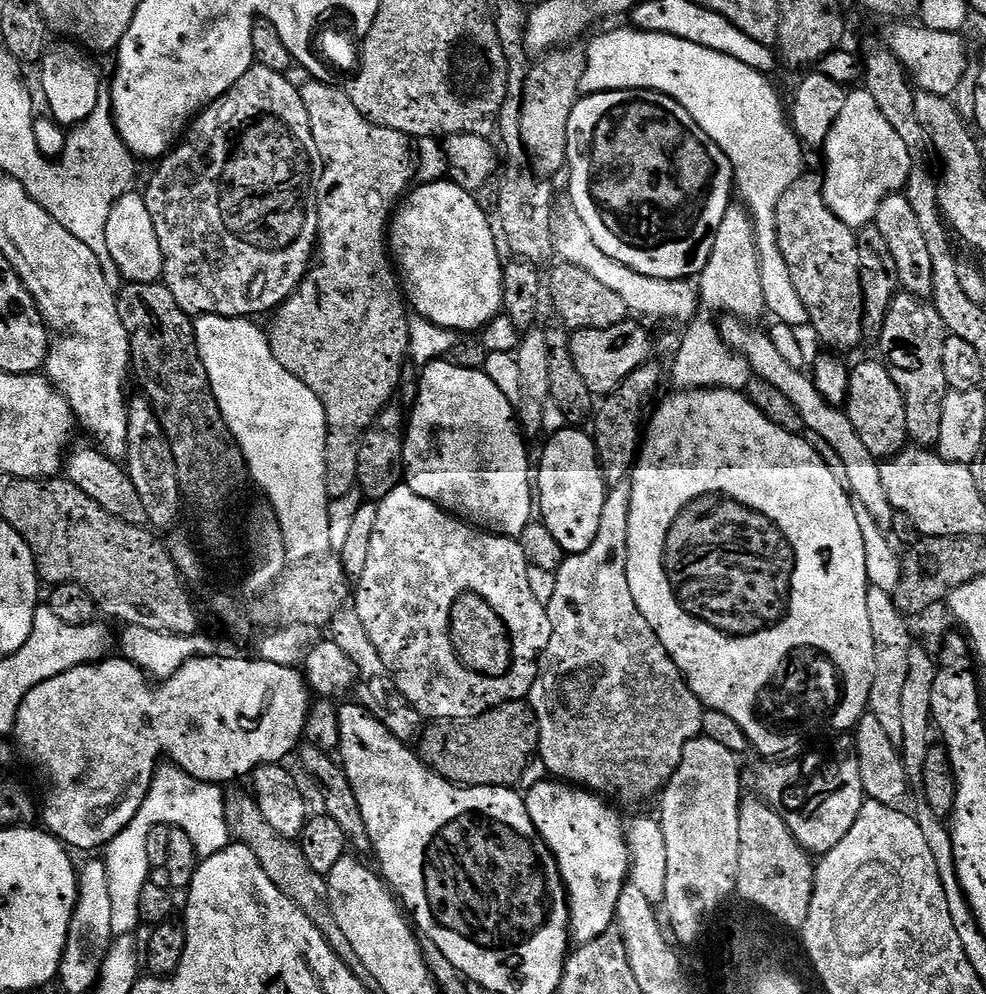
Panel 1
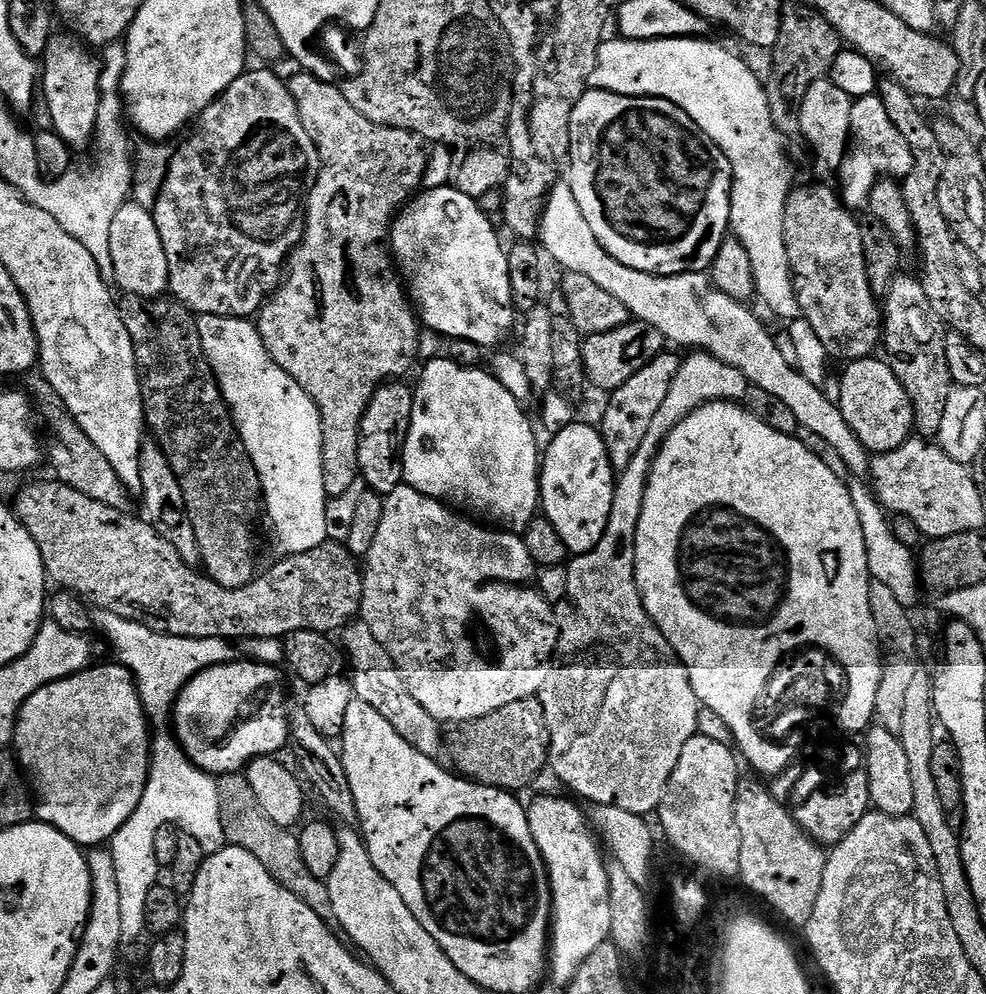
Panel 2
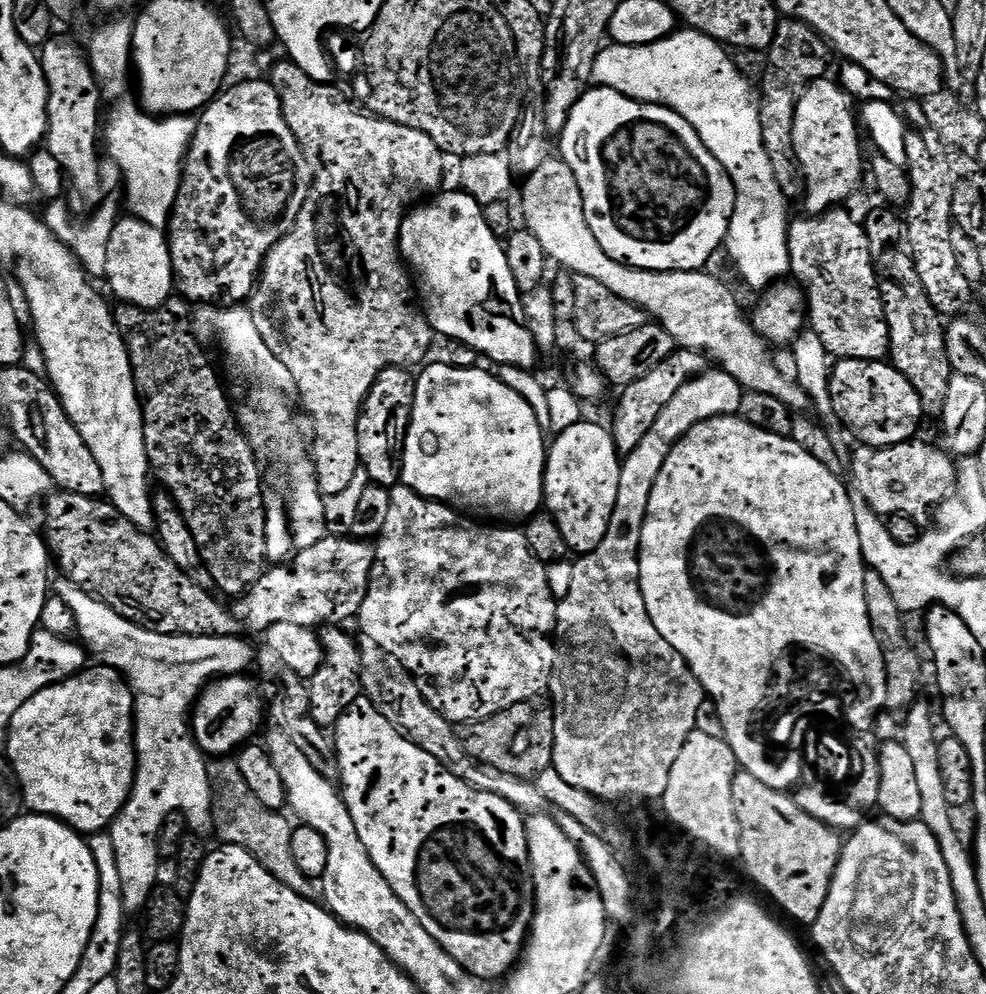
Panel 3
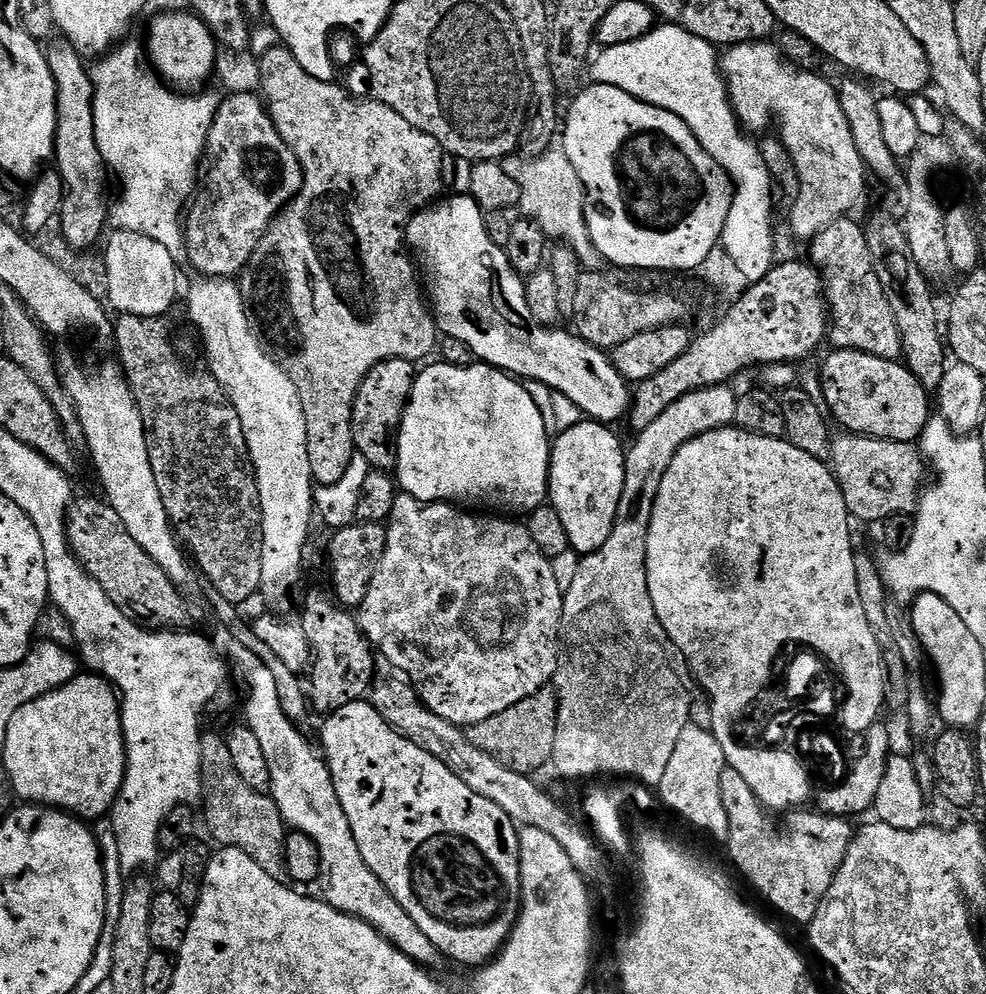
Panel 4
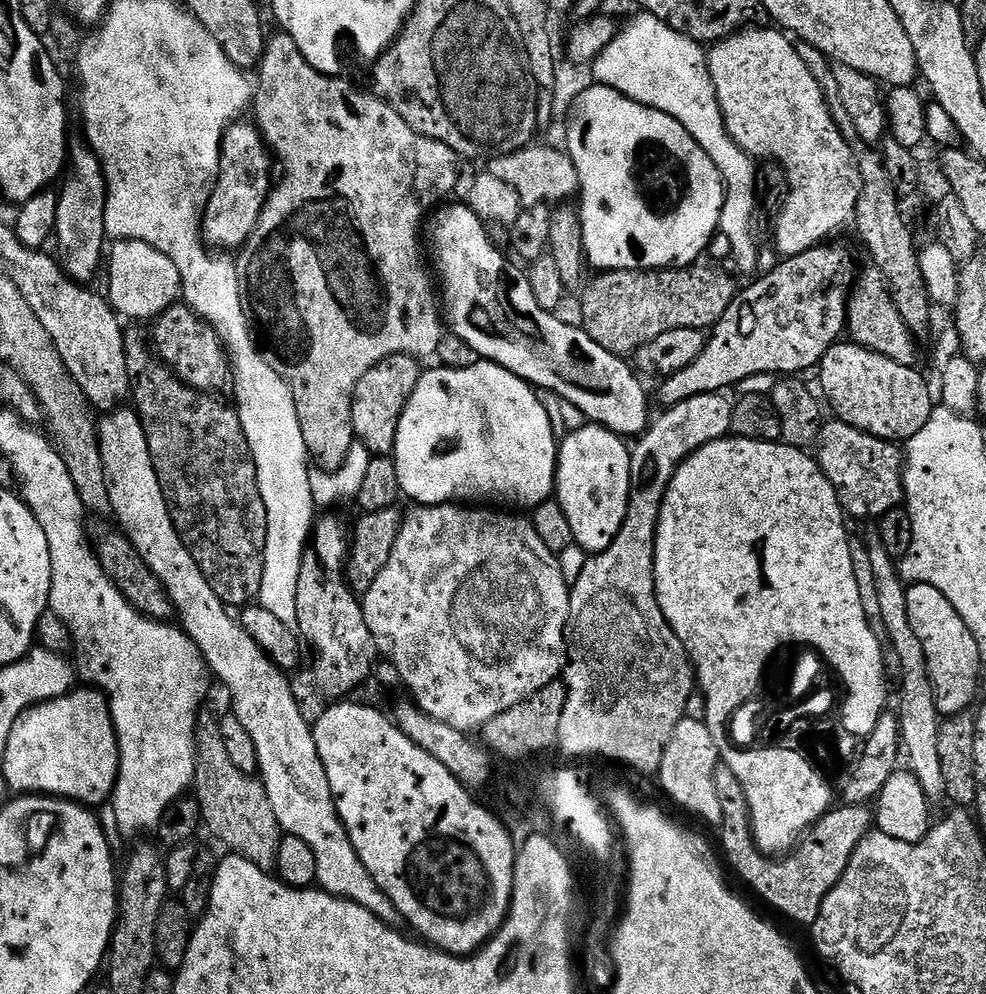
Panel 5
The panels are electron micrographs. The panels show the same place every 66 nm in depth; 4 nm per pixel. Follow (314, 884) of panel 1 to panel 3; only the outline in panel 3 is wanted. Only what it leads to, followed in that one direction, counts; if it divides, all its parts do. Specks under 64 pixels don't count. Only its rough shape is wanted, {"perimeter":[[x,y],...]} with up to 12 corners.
{"perimeter":[[209,759],[215,839],[316,900],[293,821],[262,806],[235,759]]}

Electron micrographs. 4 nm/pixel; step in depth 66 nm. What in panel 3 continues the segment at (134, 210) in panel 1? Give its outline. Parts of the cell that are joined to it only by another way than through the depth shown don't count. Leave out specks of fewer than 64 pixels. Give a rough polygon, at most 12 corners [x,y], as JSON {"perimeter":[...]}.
{"perimeter":[[117,219],[106,283],[117,301],[161,308],[174,292],[168,237]]}

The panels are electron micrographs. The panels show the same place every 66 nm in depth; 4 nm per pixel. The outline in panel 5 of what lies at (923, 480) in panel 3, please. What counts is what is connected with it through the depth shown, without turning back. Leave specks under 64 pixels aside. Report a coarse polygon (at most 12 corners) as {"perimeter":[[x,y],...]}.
{"perimeter":[[835,418],[814,456],[849,517],[901,507],[904,458]]}

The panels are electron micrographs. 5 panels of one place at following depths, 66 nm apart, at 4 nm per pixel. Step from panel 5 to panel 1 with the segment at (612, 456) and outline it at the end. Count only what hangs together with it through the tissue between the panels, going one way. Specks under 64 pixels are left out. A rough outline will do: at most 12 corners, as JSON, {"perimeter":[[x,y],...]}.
{"perimeter":[[565,426],[534,472],[538,516],[565,554],[598,538],[592,437]]}

